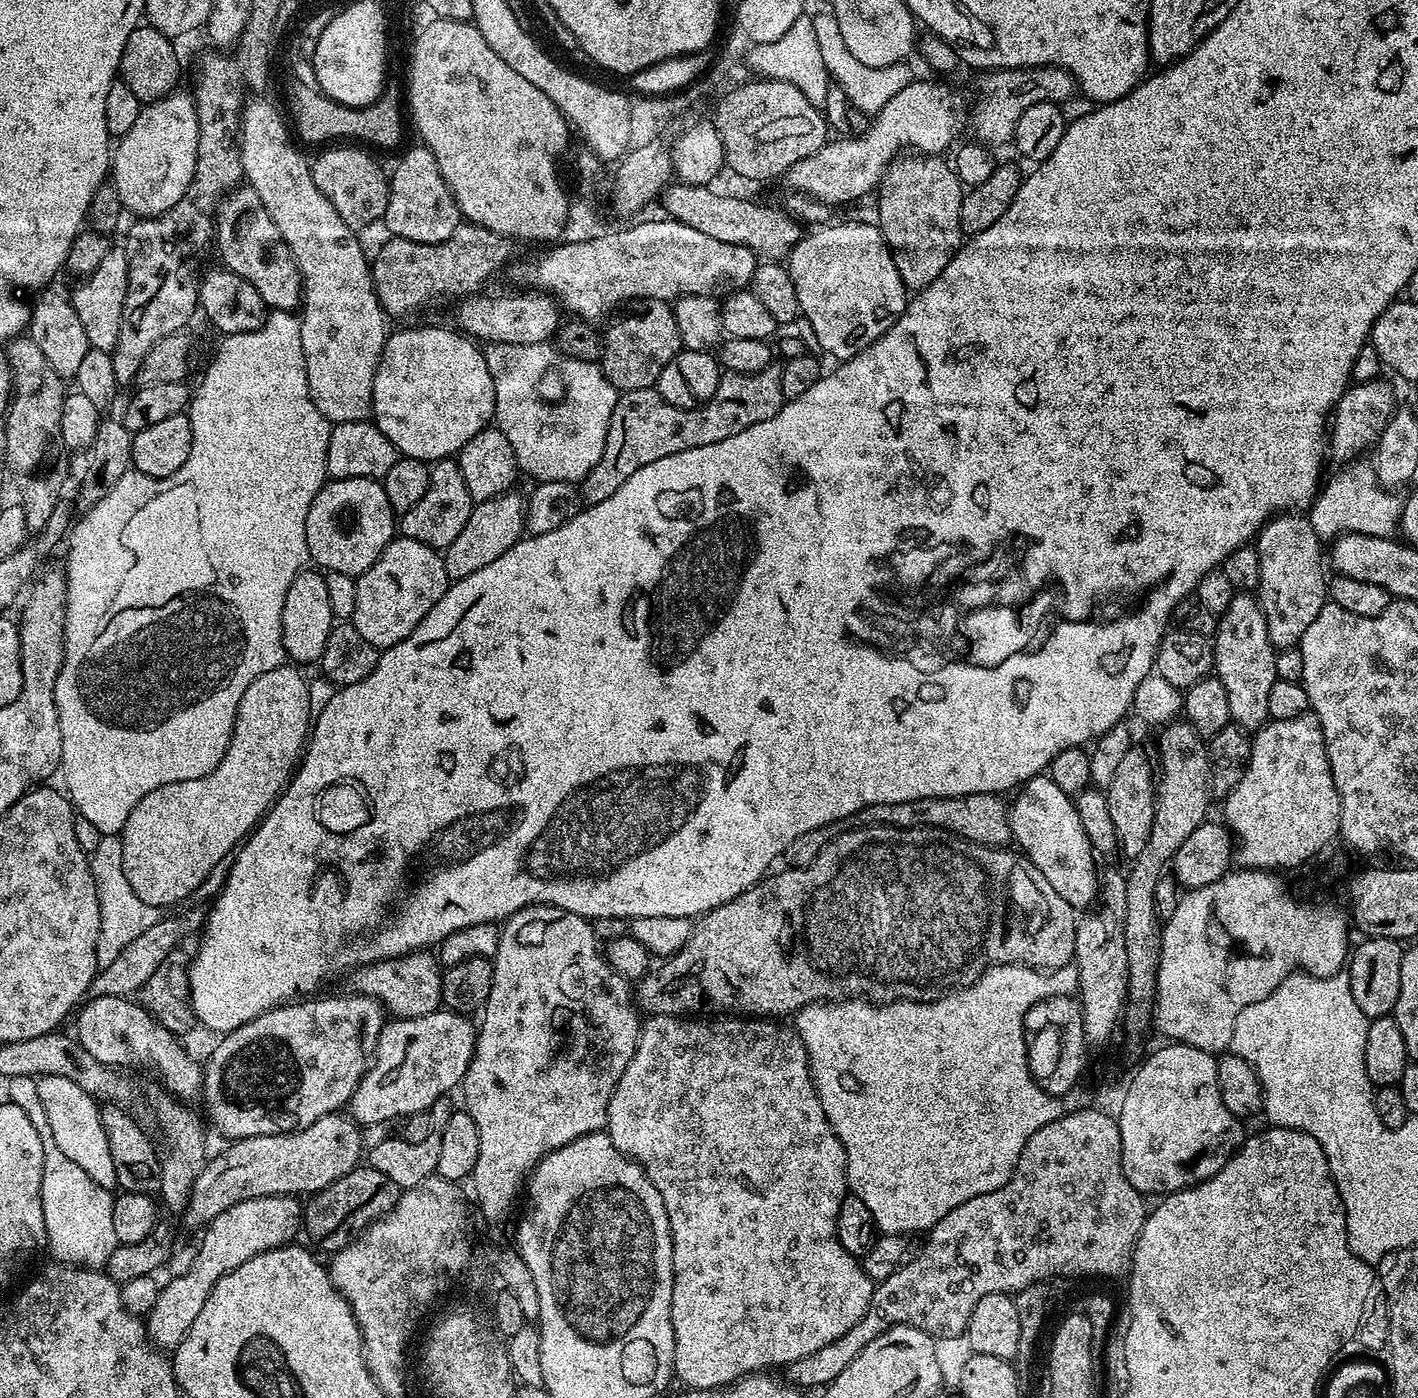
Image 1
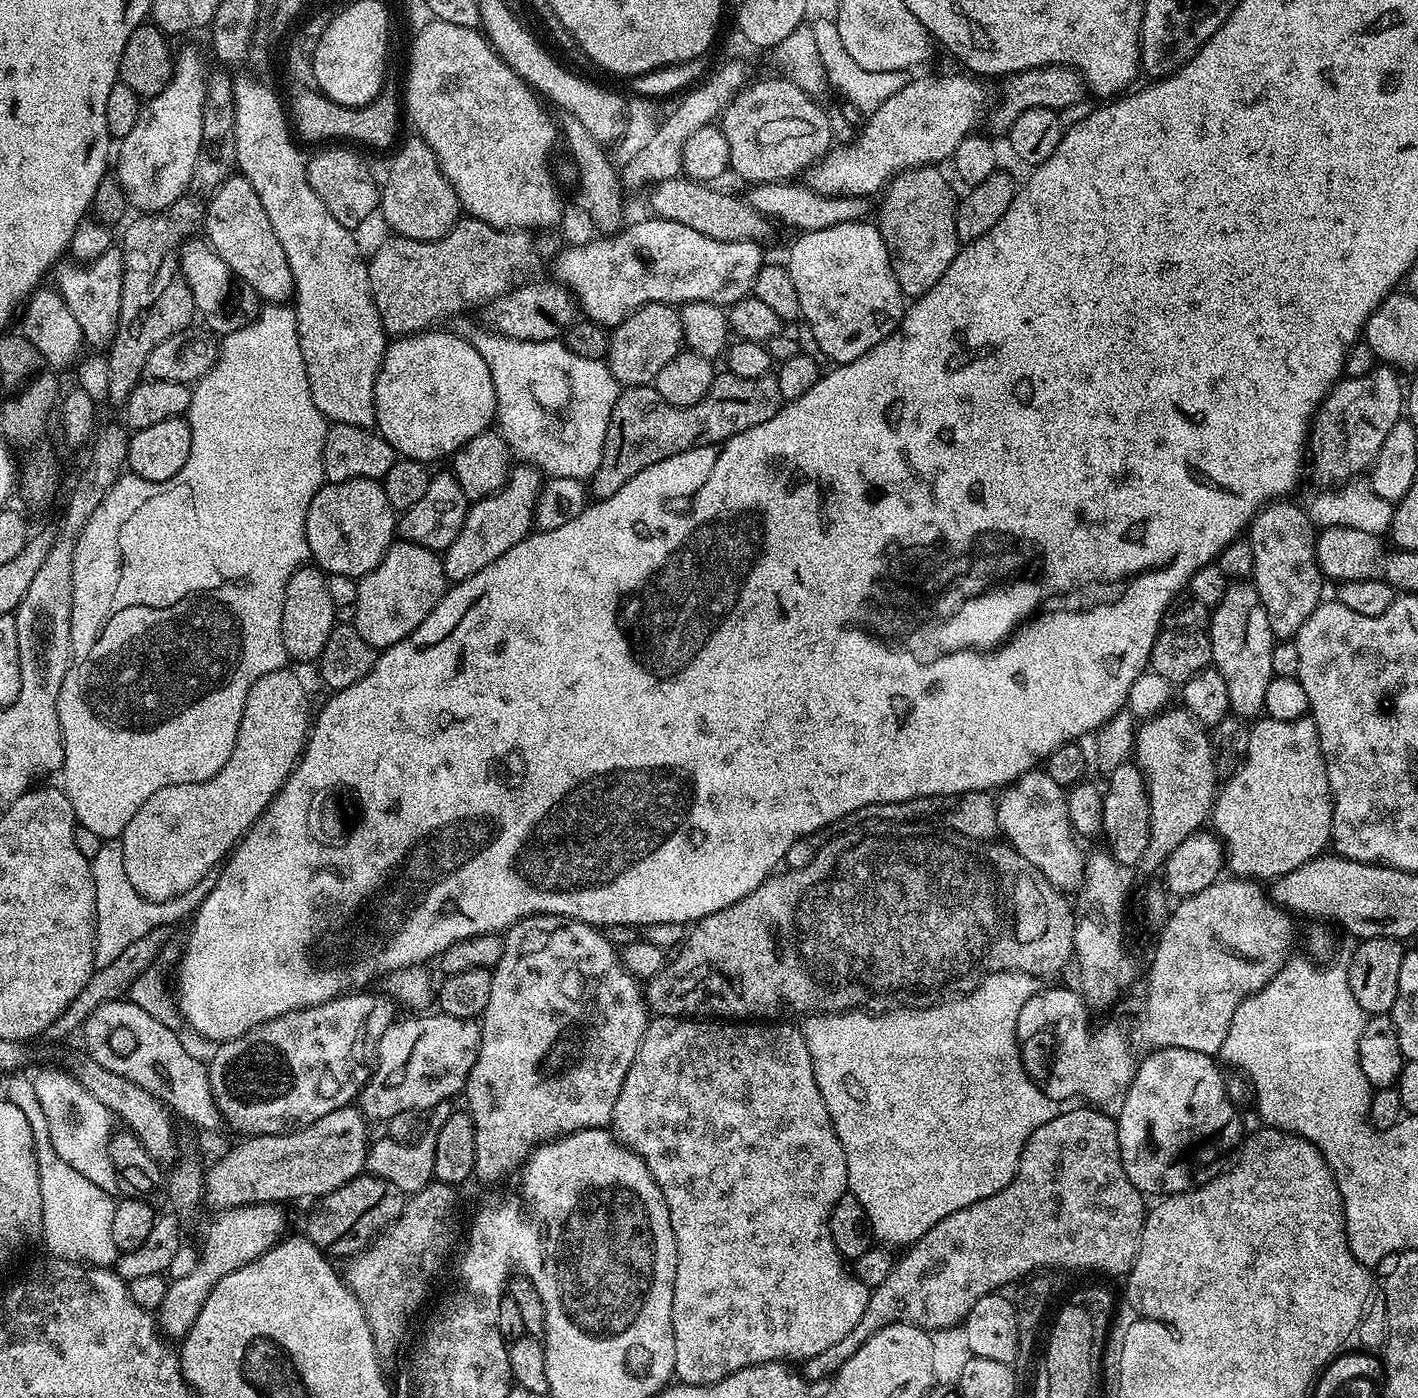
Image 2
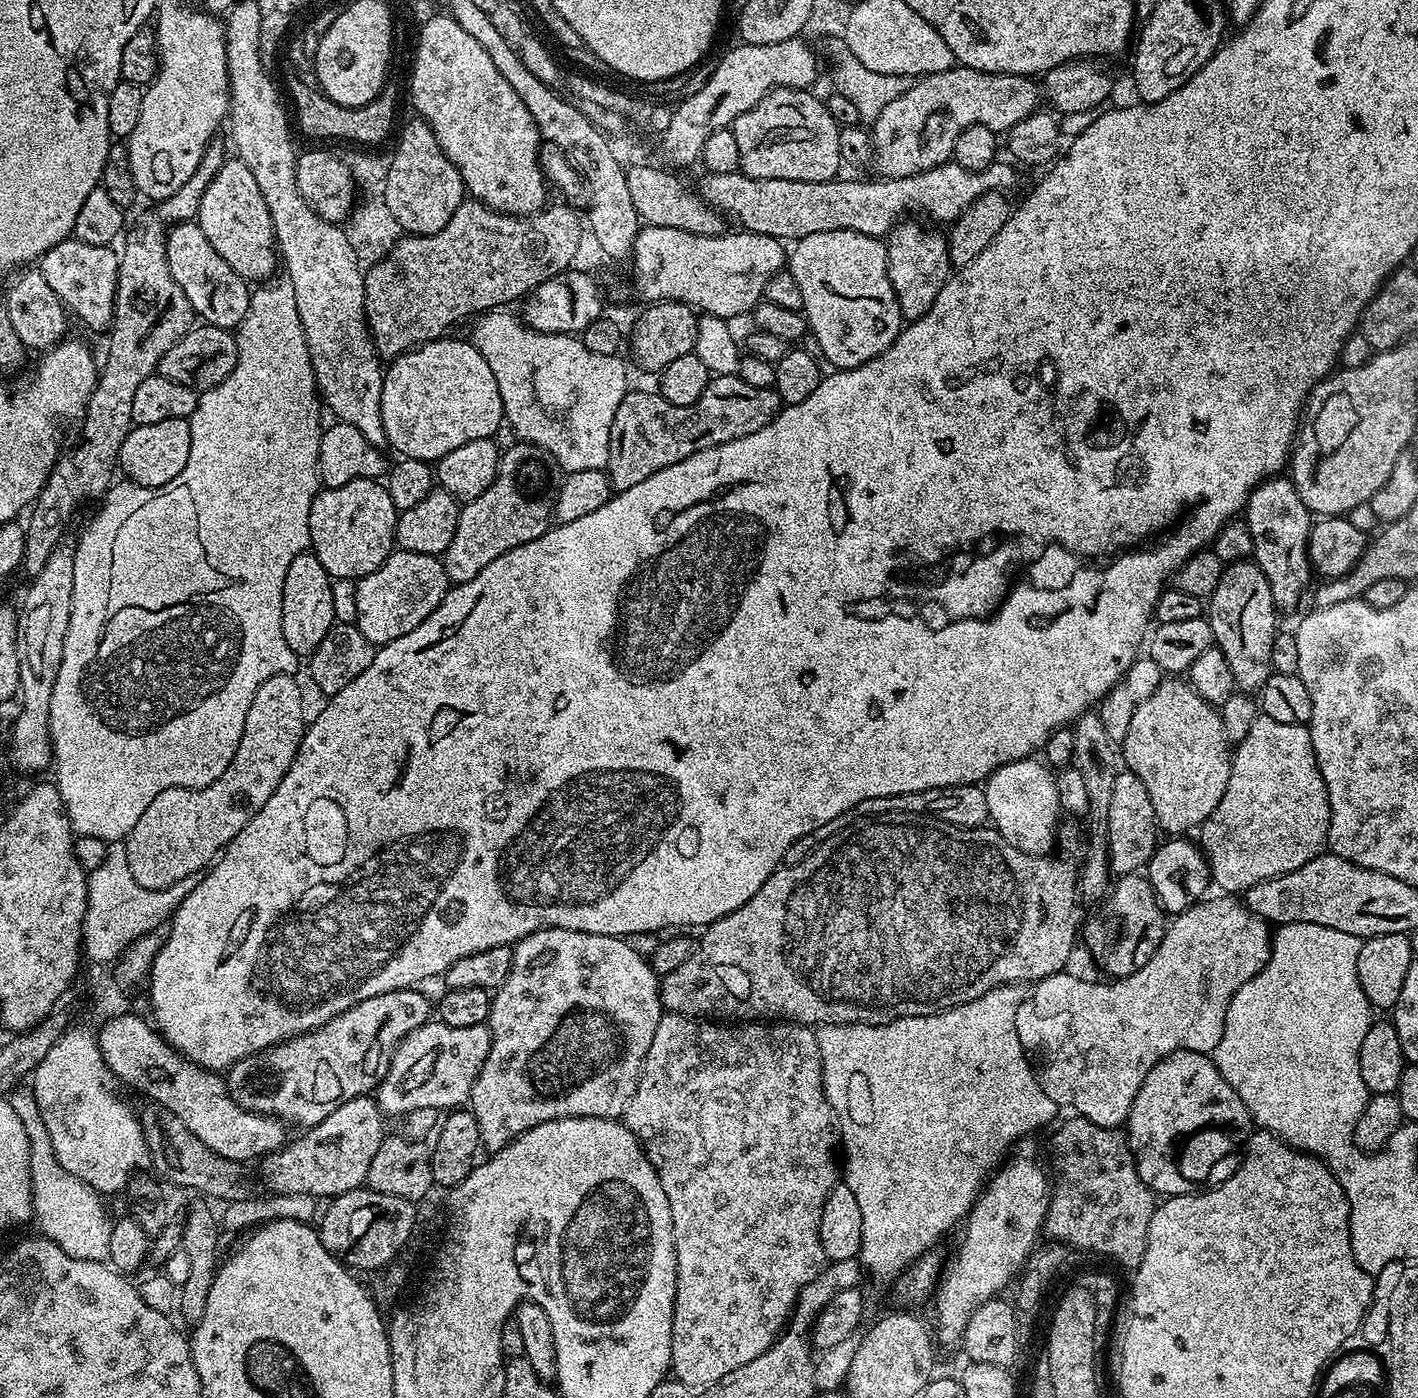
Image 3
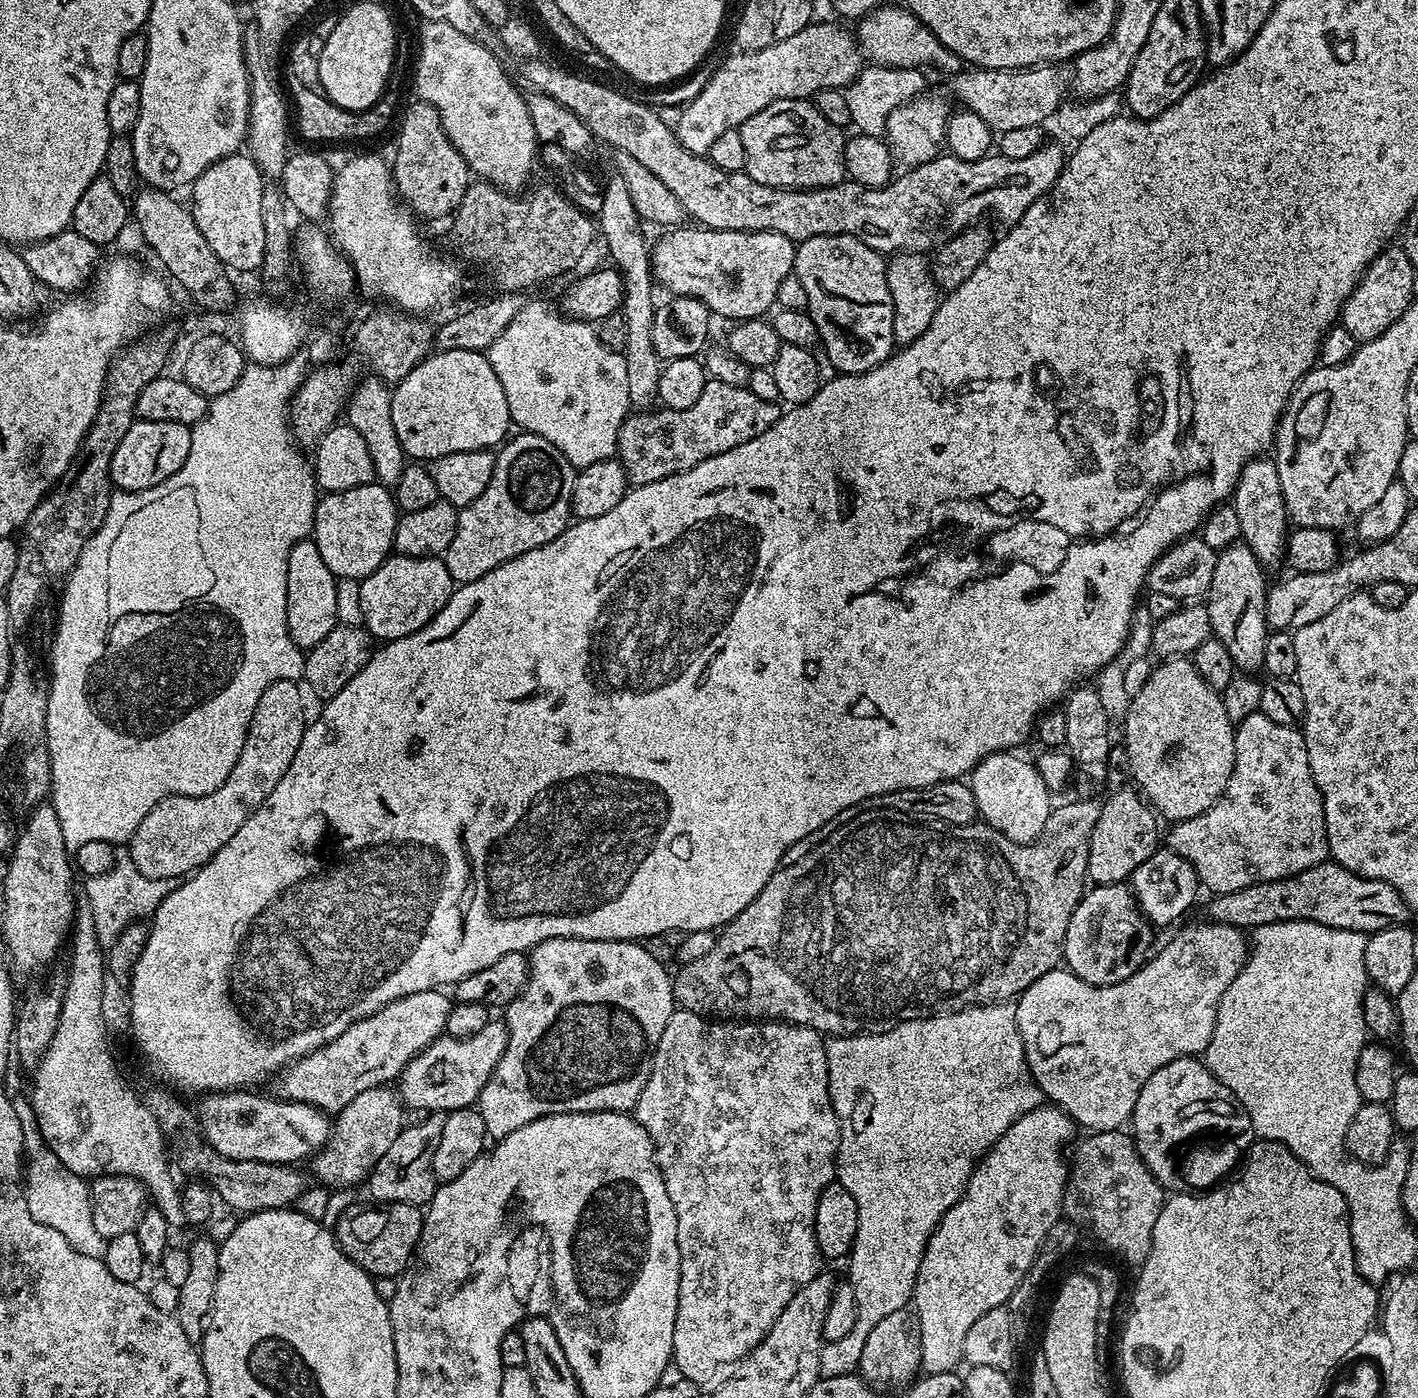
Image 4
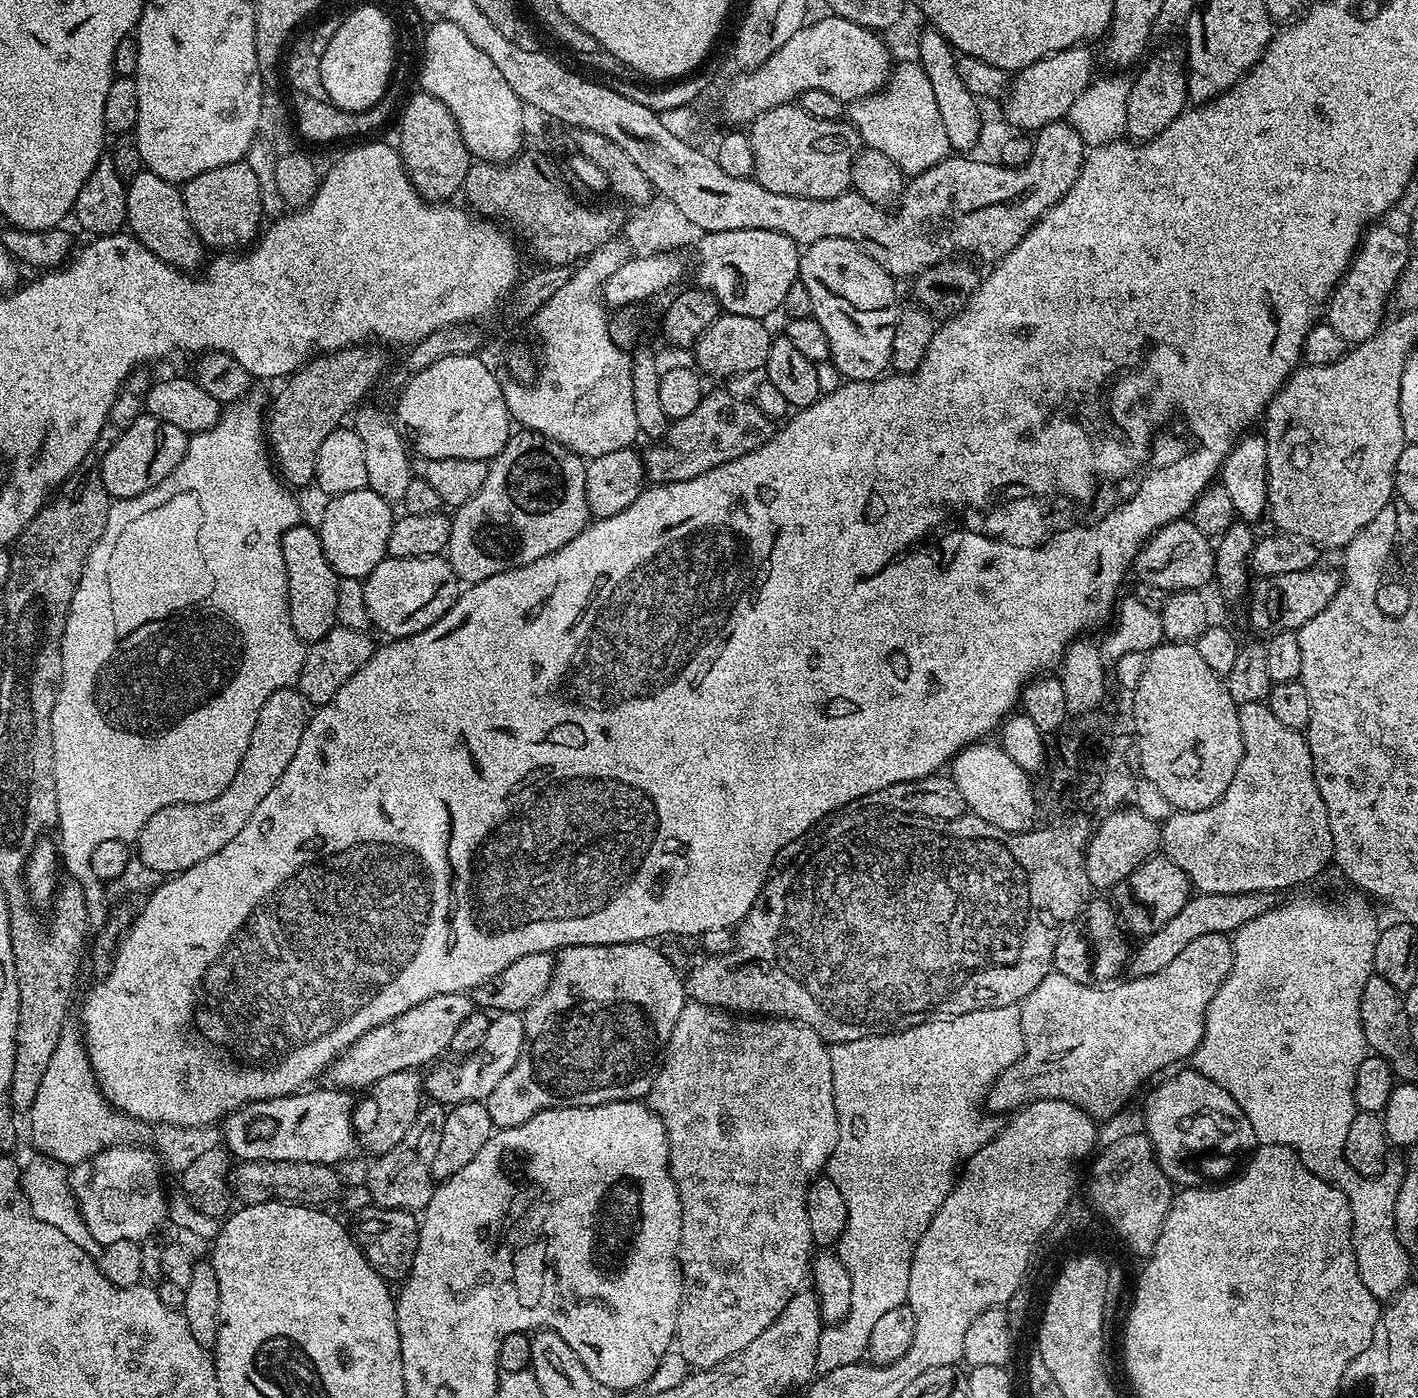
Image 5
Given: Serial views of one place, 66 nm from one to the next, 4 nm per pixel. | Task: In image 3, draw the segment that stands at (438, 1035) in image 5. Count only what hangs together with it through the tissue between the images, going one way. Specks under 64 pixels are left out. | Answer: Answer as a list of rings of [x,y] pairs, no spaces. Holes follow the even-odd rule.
[[[415,987],[396,989],[390,993],[378,994],[358,1002],[332,1021],[320,1028],[302,1033],[291,1040],[284,1040],[271,1048],[256,1052],[236,1061],[226,1072],[228,1094],[239,1108],[247,1112],[257,1112],[263,1116],[276,1116],[285,1125],[301,1124],[301,1129],[313,1128],[322,1118],[334,1114],[338,1106],[350,1102],[350,1098],[367,1096],[375,1089],[386,1074],[396,1048],[414,1030],[429,1023],[434,1012],[434,1004],[427,1000]]]

